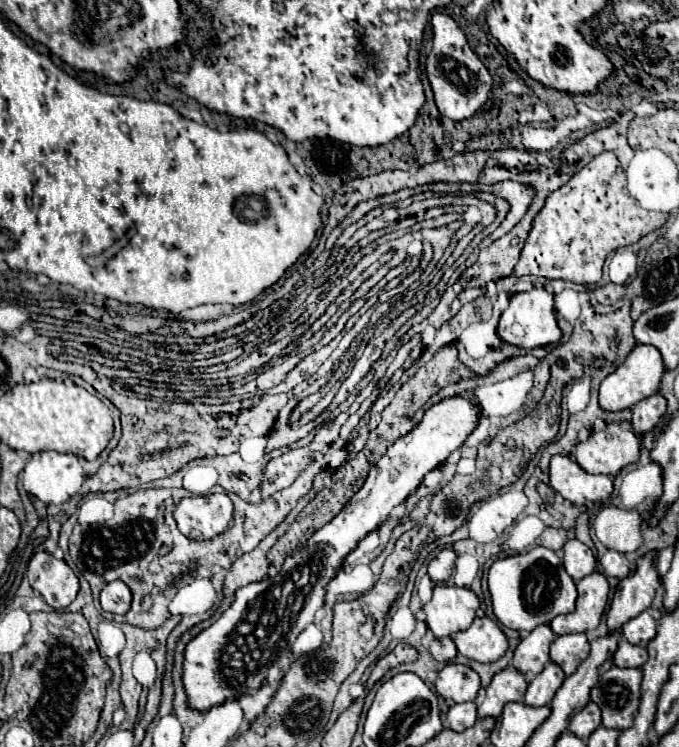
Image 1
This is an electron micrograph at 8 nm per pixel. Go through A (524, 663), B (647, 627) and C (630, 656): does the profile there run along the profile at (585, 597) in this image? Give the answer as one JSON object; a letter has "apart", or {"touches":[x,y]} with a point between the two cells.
{"A":{"touches":[552,630]},"B":"apart","C":"apart"}

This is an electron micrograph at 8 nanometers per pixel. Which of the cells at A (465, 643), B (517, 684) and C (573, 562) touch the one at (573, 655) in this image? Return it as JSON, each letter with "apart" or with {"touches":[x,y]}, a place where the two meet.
{"A":"apart","B":"apart","C":"apart"}

